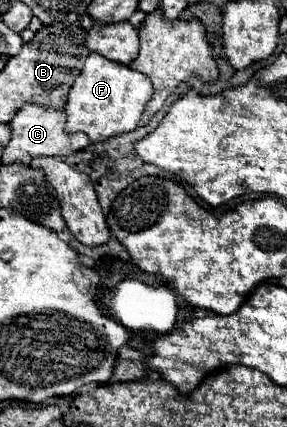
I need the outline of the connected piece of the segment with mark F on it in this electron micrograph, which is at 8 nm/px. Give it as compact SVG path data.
M90 53L86 57L86 63L76 77L68 101L66 101L66 131L76 133L82 131L90 137L90 141L102 141L108 137L114 137L124 131L132 131L138 127L140 115L146 107L146 103L152 97L152 81L148 75L122 65L112 63L110 59L102 57L100 53Z

